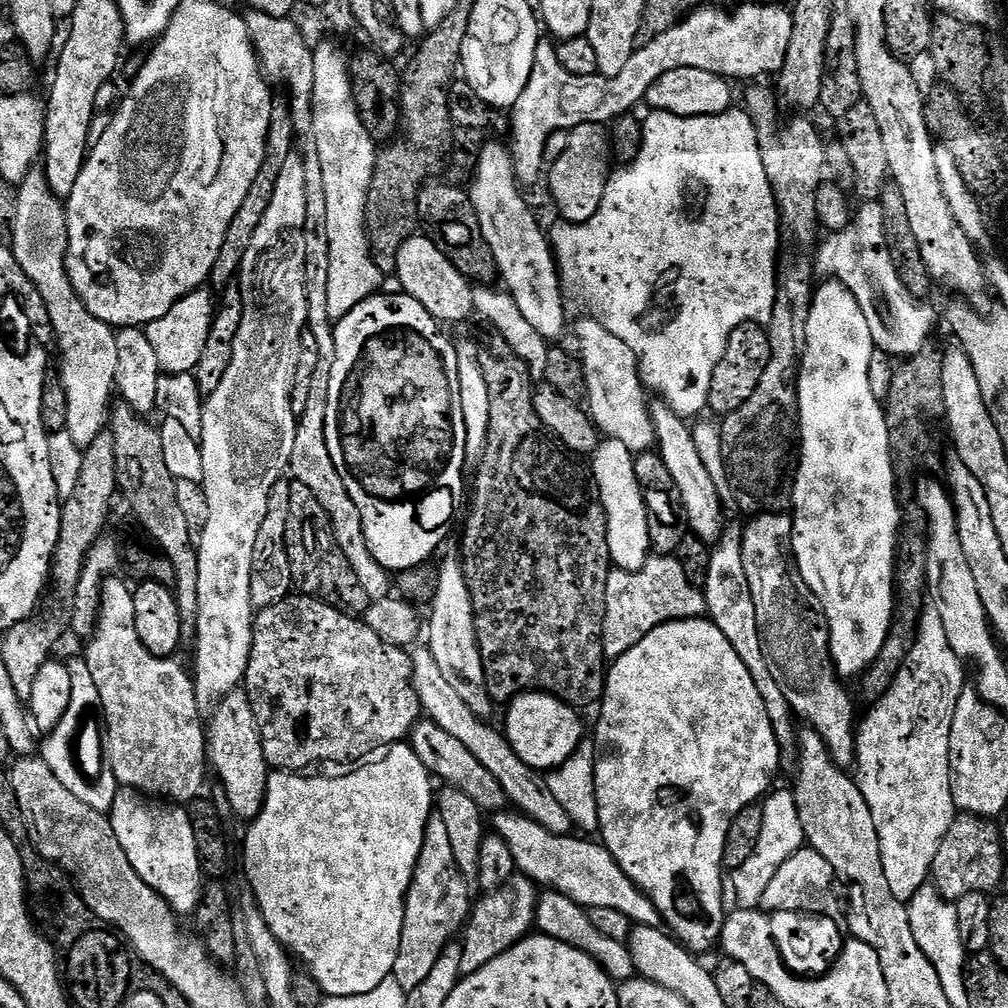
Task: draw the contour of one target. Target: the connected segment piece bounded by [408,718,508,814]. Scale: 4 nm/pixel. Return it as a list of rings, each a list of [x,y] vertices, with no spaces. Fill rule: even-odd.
[[[427,718],[421,720],[412,729],[408,742],[417,754],[419,761],[426,766],[429,775],[435,779],[444,780],[442,782],[449,787],[462,790],[464,794],[474,799],[475,804],[482,812],[496,814],[507,809],[507,796],[494,774],[482,766],[478,758],[475,758],[474,754],[471,754],[470,750],[458,741],[458,738],[446,733],[446,730],[442,730],[436,723]]]

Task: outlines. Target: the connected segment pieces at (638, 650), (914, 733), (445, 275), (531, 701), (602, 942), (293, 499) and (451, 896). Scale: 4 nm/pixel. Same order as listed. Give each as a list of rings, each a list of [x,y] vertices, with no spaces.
[[[711,619],[671,620],[650,630],[650,634],[646,634],[642,642],[638,642],[638,646],[626,650],[626,654],[617,656],[611,661],[606,672],[604,698],[598,705],[599,712],[600,721],[596,724],[596,737],[594,737],[594,743],[598,749],[596,801],[600,819],[599,839],[608,849],[608,853],[618,862],[618,866],[622,866],[627,876],[647,894],[650,902],[654,902],[654,906],[660,912],[661,921],[667,925],[675,939],[693,954],[708,952],[712,947],[715,949],[719,945],[726,919],[724,847],[726,834],[730,830],[730,822],[742,809],[757,803],[773,787],[771,786],[772,779],[775,778],[776,771],[781,771],[782,768],[780,747],[770,718],[766,714],[762,694],[758,694],[758,686],[754,686],[754,678],[750,678],[750,670],[746,670],[746,662],[738,658],[738,650],[730,646],[726,634],[722,634],[722,630],[718,630],[718,626],[712,623]]]
[[[928,610],[925,616],[923,613],[919,617],[912,649],[892,688],[881,700],[875,701],[873,708],[876,709],[858,724],[856,764],[860,768],[860,792],[866,798],[866,806],[870,806],[878,830],[882,866],[886,870],[886,882],[890,882],[890,894],[905,902],[912,900],[914,894],[929,883],[934,854],[938,854],[942,838],[946,838],[950,826],[958,819],[950,774],[950,730],[958,698],[966,687],[963,667],[960,655],[950,646],[950,638],[946,638],[942,618],[935,610]]]
[[[417,234],[408,239],[399,248],[394,264],[402,286],[401,291],[422,303],[427,312],[442,324],[462,322],[470,314],[473,315],[471,281],[457,270],[444,252],[438,250],[427,236]]]
[[[524,692],[514,697],[507,708],[508,717],[502,728],[507,735],[508,745],[531,768],[555,770],[562,767],[570,757],[576,755],[577,748],[585,739],[581,713],[563,704],[557,696],[548,696],[545,692]]]
[[[548,890],[536,901],[535,927],[538,929],[539,935],[549,936],[558,942],[566,942],[566,946],[574,946],[590,958],[594,958],[594,962],[598,962],[604,969],[604,973],[611,976],[613,981],[623,982],[633,979],[637,975],[637,970],[628,945],[614,942],[614,938],[606,938],[606,934],[599,933],[594,922],[590,922],[588,914],[589,909],[583,908],[569,896]]]
[[[293,486],[290,490],[286,546],[293,581],[297,585],[305,584],[305,588],[302,588],[303,595],[322,600],[348,616],[363,617],[370,606],[368,595],[366,590],[362,590],[362,582],[358,582],[358,574],[354,574],[350,562],[344,560],[340,549],[336,547],[336,535],[332,533],[332,520],[326,514],[326,510],[320,506],[318,498],[314,498],[314,490],[299,486]]]
[[[433,814],[428,819],[422,854],[418,854],[412,885],[408,887],[408,896],[404,900],[402,938],[392,971],[396,981],[404,987],[405,993],[413,992],[415,988],[422,986],[422,982],[426,982],[440,955],[465,927],[466,917],[470,912],[468,888],[469,881],[464,879],[462,870],[458,870],[458,862],[454,862],[454,850],[450,847],[446,822],[442,822],[439,814]]]

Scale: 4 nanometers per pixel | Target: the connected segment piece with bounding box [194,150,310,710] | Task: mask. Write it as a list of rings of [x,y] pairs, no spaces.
[[[292,151],[290,158],[286,158],[286,166],[282,166],[282,174],[278,174],[278,182],[274,186],[274,198],[270,198],[270,206],[266,209],[266,214],[262,222],[258,225],[258,230],[254,230],[254,238],[250,242],[250,250],[246,250],[246,258],[242,258],[242,266],[238,273],[238,281],[242,292],[242,322],[238,328],[238,334],[233,346],[233,360],[230,362],[229,369],[226,370],[222,382],[218,383],[216,389],[207,393],[206,399],[202,404],[202,411],[199,420],[202,422],[202,438],[200,439],[200,449],[202,450],[202,470],[204,471],[203,489],[206,494],[206,506],[208,507],[208,517],[204,531],[199,533],[198,547],[198,622],[196,623],[196,672],[194,668],[194,683],[196,686],[196,697],[201,709],[208,710],[220,703],[225,696],[237,691],[243,685],[244,675],[250,662],[250,650],[252,649],[252,626],[254,623],[254,609],[252,606],[252,563],[256,553],[256,543],[258,542],[258,530],[262,530],[262,522],[268,513],[268,499],[272,493],[272,488],[289,471],[294,454],[294,438],[296,437],[296,425],[298,423],[298,412],[294,407],[294,389],[296,386],[296,371],[300,365],[300,343],[302,334],[308,327],[308,299],[306,298],[306,238],[304,237],[304,223],[308,221],[308,211],[306,210],[306,184],[310,175],[310,169],[304,165],[304,160],[300,157],[299,151]]]

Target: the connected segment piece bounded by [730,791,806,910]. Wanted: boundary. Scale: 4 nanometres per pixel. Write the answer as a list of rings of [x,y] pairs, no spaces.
[[[773,791],[763,801],[762,838],[758,838],[758,846],[754,850],[754,854],[750,854],[750,859],[742,862],[742,866],[735,869],[730,876],[730,892],[731,895],[732,892],[736,895],[737,905],[740,908],[759,909],[762,898],[766,894],[766,886],[770,886],[770,882],[774,882],[774,874],[778,874],[782,862],[790,859],[795,852],[801,851],[806,844],[804,827],[798,818],[795,795],[791,791],[775,792]]]

